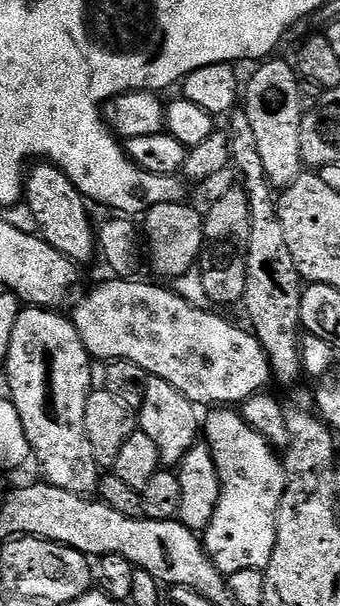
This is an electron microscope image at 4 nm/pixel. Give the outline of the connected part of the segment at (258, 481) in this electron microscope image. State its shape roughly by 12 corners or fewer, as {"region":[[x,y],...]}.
{"region":[[240,412],[203,441],[221,480],[205,553],[226,578],[265,570],[285,462]]}

